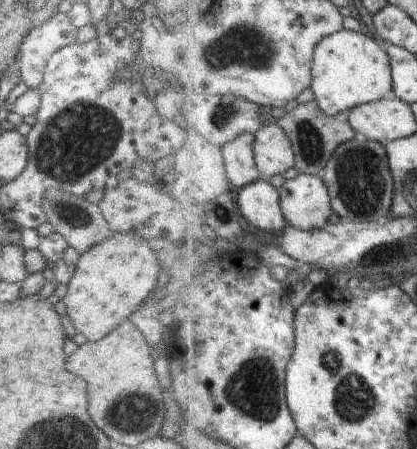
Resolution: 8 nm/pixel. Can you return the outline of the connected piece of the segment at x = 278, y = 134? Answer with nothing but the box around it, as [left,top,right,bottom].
[255,120,296,180]

